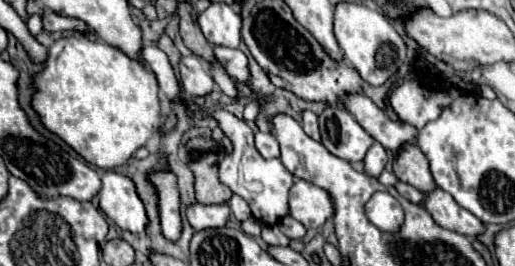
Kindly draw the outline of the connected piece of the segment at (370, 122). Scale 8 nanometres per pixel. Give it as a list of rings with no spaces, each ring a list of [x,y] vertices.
[[[347,95],[345,107],[351,115],[359,121],[359,125],[377,139],[385,149],[399,153],[405,143],[417,141],[417,129],[403,121],[391,121],[385,111],[381,111],[369,97],[361,95]]]

